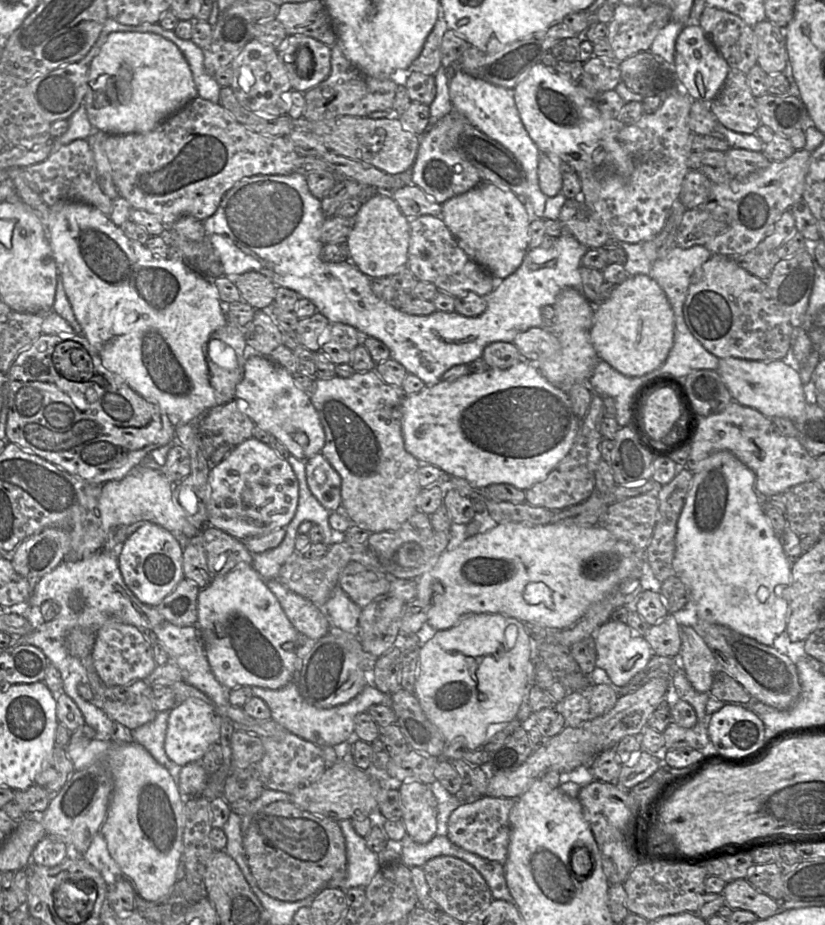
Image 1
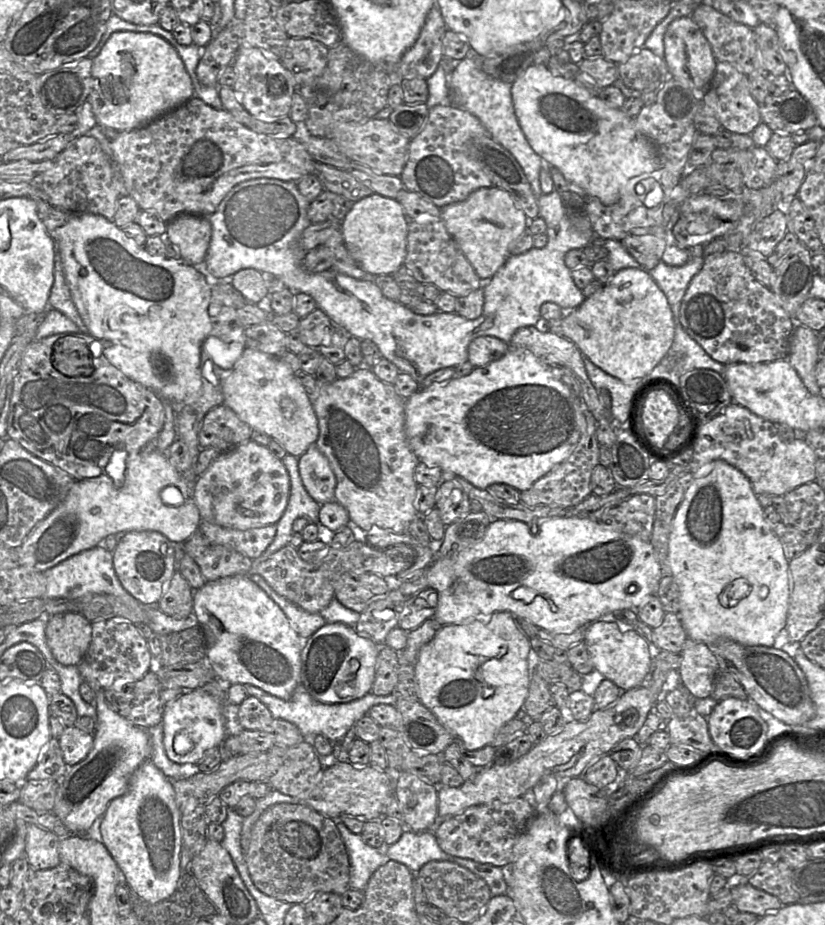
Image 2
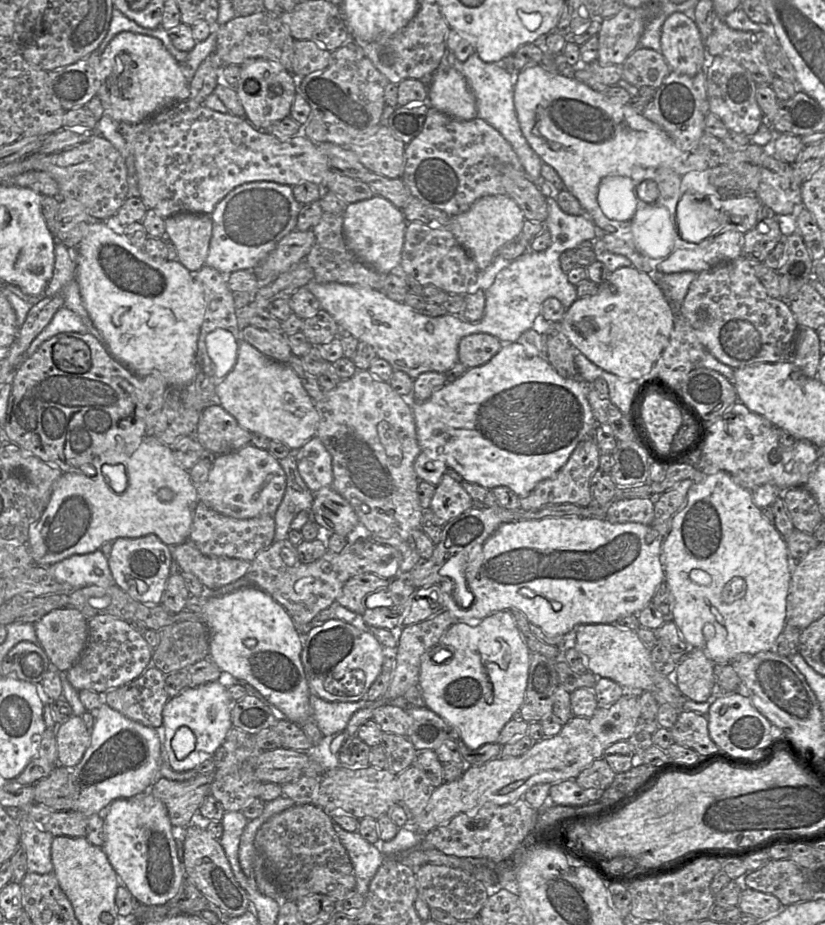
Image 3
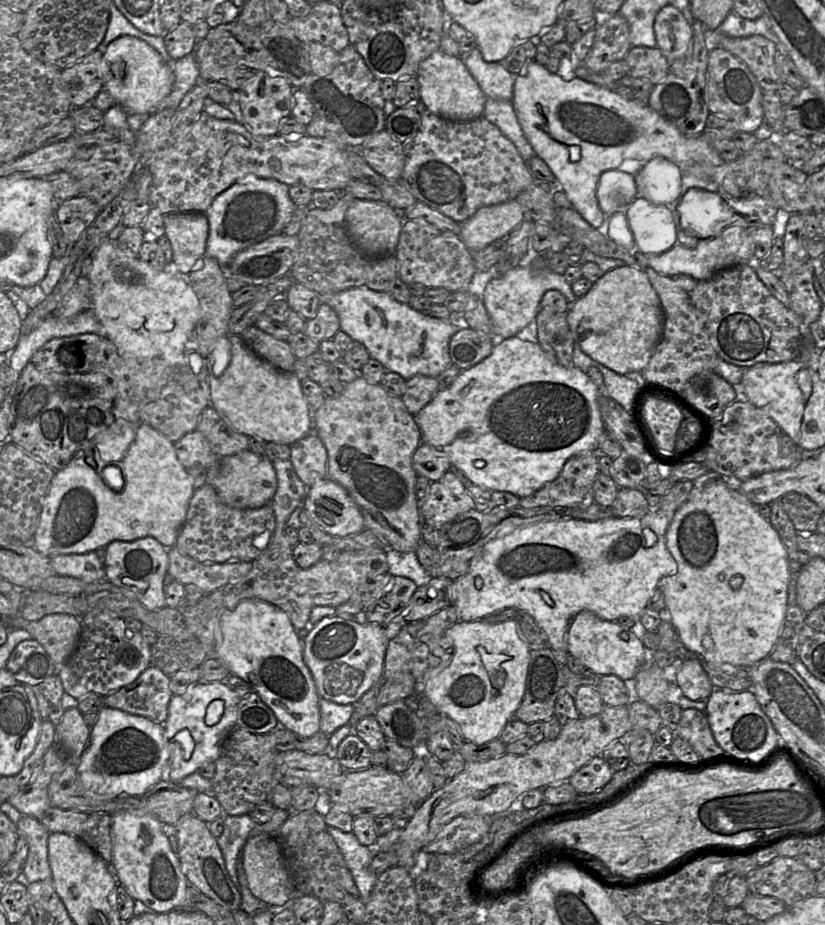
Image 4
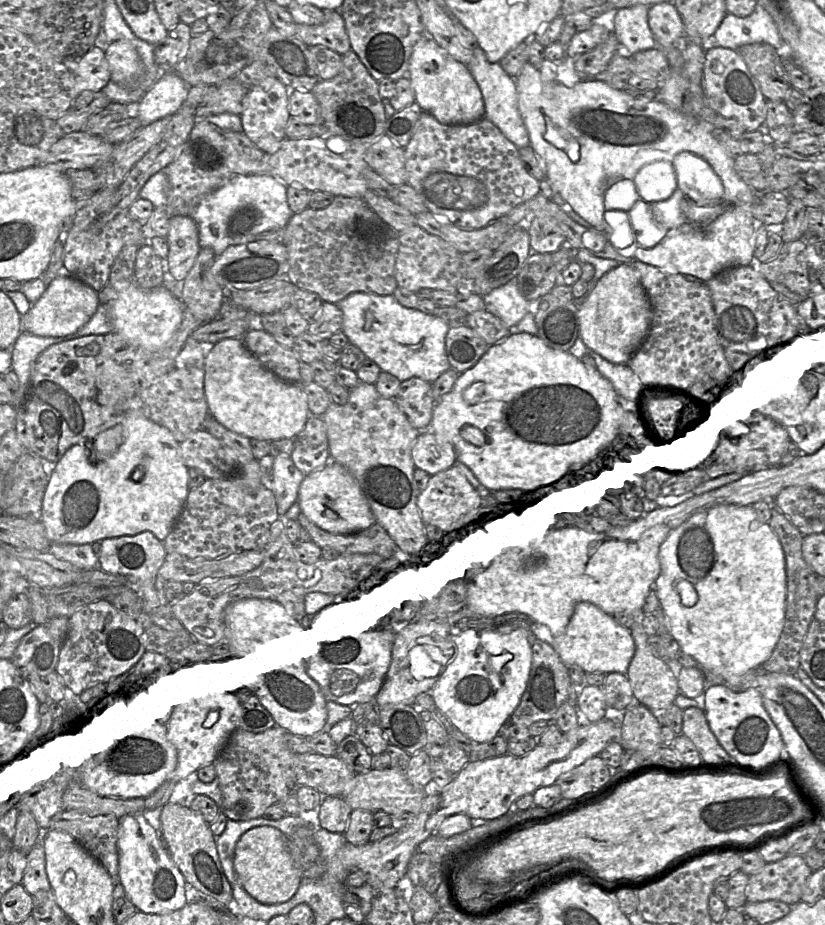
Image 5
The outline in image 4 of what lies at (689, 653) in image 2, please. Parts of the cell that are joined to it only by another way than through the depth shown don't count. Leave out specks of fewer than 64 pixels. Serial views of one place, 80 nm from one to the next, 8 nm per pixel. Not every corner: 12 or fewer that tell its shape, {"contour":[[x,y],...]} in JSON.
{"contour":[[701,660],[683,661],[676,682],[683,696],[707,700],[715,689]]}

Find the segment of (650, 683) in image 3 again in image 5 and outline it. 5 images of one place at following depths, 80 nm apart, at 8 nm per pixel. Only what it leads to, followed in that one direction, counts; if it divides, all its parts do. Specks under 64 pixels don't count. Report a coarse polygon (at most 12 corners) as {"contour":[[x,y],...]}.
{"contour":[[576,603],[551,646],[586,673],[626,674],[629,629]]}

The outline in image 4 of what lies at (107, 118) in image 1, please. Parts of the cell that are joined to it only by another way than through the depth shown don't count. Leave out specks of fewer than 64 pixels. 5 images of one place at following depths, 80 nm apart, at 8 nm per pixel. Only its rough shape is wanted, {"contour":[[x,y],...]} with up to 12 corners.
{"contour":[[121,36],[102,59],[103,90],[151,115],[175,76],[145,41]]}

